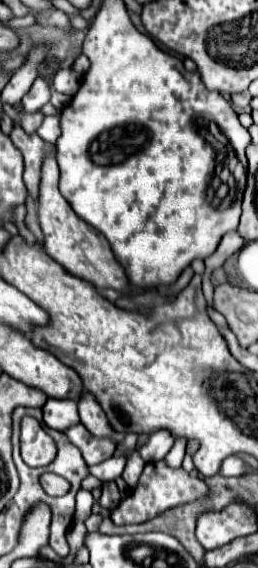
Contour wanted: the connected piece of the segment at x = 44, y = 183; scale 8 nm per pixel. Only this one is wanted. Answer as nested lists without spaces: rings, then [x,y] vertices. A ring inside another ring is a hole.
[[[47,155],[43,159],[37,201],[39,201],[37,217],[39,217],[43,237],[45,237],[45,249],[57,263],[61,263],[69,273],[91,281],[97,289],[111,287],[117,291],[125,291],[129,287],[125,271],[117,263],[117,259],[109,247],[109,241],[99,231],[95,231],[89,223],[85,223],[81,217],[77,217],[73,213],[71,205],[67,203],[67,199],[59,193],[59,169],[57,169],[57,161],[53,155]]]

